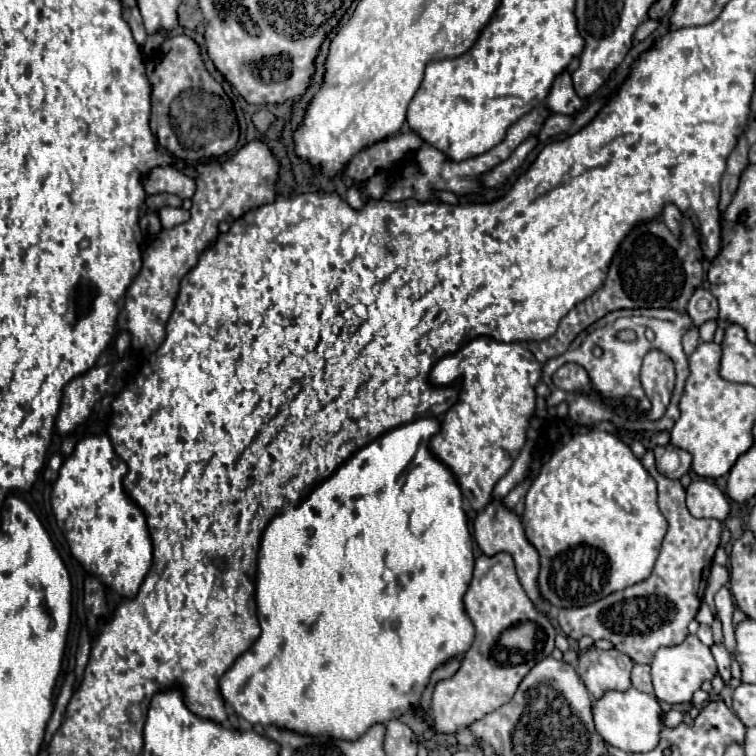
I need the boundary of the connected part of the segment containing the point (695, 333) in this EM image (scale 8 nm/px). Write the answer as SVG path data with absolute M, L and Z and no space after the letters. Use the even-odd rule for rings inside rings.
M691 326L691 328L687 330L687 334L683 336L683 348L685 348L685 354L691 356L691 354L695 352L695 348L699 346L699 342L701 342L701 338L699 338L699 328L697 328L697 326Z

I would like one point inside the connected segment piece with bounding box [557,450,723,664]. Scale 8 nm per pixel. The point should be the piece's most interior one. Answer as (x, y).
(638, 621)

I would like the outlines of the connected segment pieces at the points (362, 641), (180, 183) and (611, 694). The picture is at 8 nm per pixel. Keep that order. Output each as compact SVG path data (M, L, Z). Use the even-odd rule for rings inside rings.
M421 418L413 424L385 432L385 436L373 440L365 448L357 450L349 460L345 460L345 464L341 464L341 468L337 468L337 472L329 480L319 484L299 506L277 514L265 528L259 548L255 592L261 636L245 654L235 660L235 664L219 680L219 688L225 700L235 708L239 716L243 716L253 726L281 724L281 728L293 728L295 732L313 732L337 736L341 740L357 740L357 736L365 734L365 728L387 722L391 718L399 718L401 714L409 712L419 702L431 672L455 654L463 654L469 650L475 628L465 612L463 596L473 576L475 558L471 548L471 534L467 528L467 516L463 510L461 488L455 482L453 472L429 450L429 440L439 432L439 428L441 422L437 418Z
M153 168L145 176L143 186L147 194L171 192L177 194L179 198L191 198L195 192L195 182L175 168Z
M629 688L625 692L619 690L607 690L601 698L593 704L593 722L601 738L625 752L649 752L657 746L657 736L663 728L661 720L663 712L659 708L659 702L655 696L639 692L637 688Z

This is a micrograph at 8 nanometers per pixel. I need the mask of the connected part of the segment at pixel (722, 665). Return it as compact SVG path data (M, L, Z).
M713 644L713 646L711 646L711 652L713 652L713 658L715 658L715 662L717 662L717 670L719 670L723 682L729 682L729 680L731 680L731 670L729 670L731 658L729 658L727 648L725 648L723 644Z

